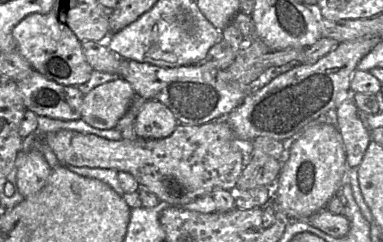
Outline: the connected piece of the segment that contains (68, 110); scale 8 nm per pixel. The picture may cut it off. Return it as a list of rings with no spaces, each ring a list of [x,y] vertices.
[[[33,69],[16,84],[25,108],[38,116],[60,120],[82,117],[84,94],[77,86],[53,82]]]

